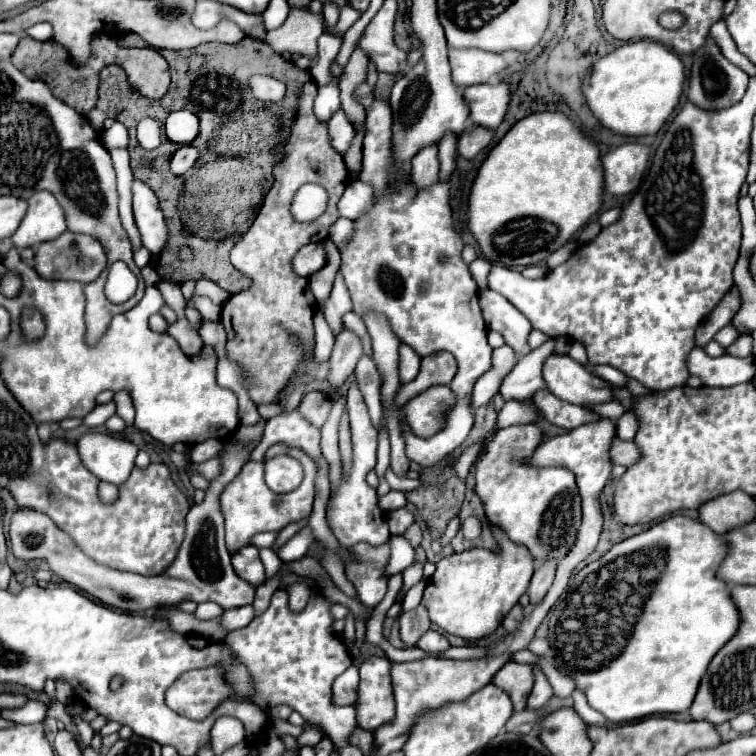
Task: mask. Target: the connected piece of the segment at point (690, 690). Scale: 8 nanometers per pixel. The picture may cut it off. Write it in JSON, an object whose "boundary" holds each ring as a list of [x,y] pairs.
{"boundary":[[[670,516],[662,522],[658,522],[656,526],[652,526],[650,530],[632,536],[616,546],[610,548],[608,554],[604,554],[600,560],[584,566],[570,582],[582,582],[578,586],[570,586],[566,596],[562,598],[562,602],[554,608],[552,616],[550,616],[550,646],[552,646],[552,654],[558,658],[560,666],[564,666],[564,670],[568,674],[572,674],[572,678],[576,680],[576,688],[582,690],[588,698],[588,704],[602,712],[606,716],[606,720],[614,722],[614,724],[622,724],[622,722],[632,722],[632,720],[640,720],[652,714],[674,714],[674,712],[684,712],[690,708],[696,690],[700,686],[702,676],[706,674],[706,668],[710,664],[710,660],[714,658],[714,654],[738,632],[740,628],[740,610],[732,600],[730,588],[724,580],[720,580],[716,576],[718,566],[722,564],[722,560],[728,554],[728,542],[724,540],[724,536],[718,536],[716,532],[708,530],[708,526],[704,526],[700,520],[692,520],[686,516]]]}

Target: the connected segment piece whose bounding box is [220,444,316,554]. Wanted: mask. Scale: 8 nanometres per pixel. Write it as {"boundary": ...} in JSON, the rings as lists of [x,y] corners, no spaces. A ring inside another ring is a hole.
{"boundary":[[[272,446],[268,448],[266,456],[262,462],[248,462],[248,466],[244,466],[244,470],[236,476],[236,480],[228,486],[228,490],[224,490],[220,502],[222,502],[222,514],[226,520],[226,548],[230,550],[230,554],[238,552],[244,546],[250,546],[250,540],[254,534],[258,532],[280,532],[286,524],[308,518],[312,512],[312,502],[314,502],[314,492],[312,492],[312,484],[316,478],[316,464],[302,452],[292,450],[288,446]],[[274,454],[290,454],[292,458],[296,458],[302,468],[304,468],[304,480],[302,484],[286,494],[276,494],[272,492],[266,482],[264,482],[264,462],[268,458],[272,458]]]}

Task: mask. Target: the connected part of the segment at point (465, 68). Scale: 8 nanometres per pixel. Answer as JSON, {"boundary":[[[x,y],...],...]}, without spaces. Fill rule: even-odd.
{"boundary":[[[452,48],[448,52],[448,58],[452,64],[452,78],[462,88],[488,82],[494,74],[502,72],[508,66],[500,54],[476,48],[468,50]]]}

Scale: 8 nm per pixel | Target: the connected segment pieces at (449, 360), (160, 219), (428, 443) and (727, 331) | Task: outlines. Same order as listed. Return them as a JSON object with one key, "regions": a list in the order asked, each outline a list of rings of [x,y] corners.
{"regions":[[[[436,352],[432,356],[426,356],[426,358],[422,358],[420,374],[412,382],[408,382],[400,388],[400,392],[394,398],[394,404],[402,410],[404,404],[408,402],[408,398],[424,392],[426,388],[430,388],[434,384],[446,384],[448,386],[452,382],[454,374],[456,374],[456,360],[452,354]]],[[[134,180],[132,184],[132,192],[134,192],[134,204],[132,204],[134,222],[140,232],[142,246],[146,246],[152,252],[152,256],[158,258],[168,240],[168,226],[158,206],[158,198],[146,184],[138,180]]],[[[460,400],[448,412],[448,424],[444,426],[444,430],[428,440],[414,436],[412,430],[406,426],[406,454],[412,462],[424,468],[436,466],[466,440],[472,424],[474,424],[474,416],[470,408],[470,400]]],[[[730,324],[730,326],[724,326],[724,328],[714,336],[714,340],[716,340],[720,346],[724,346],[724,348],[728,348],[730,344],[734,344],[736,338],[738,338],[738,332],[736,332],[736,328],[734,328],[732,324]]]]}

